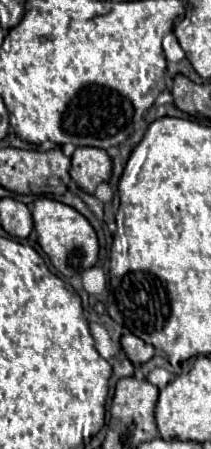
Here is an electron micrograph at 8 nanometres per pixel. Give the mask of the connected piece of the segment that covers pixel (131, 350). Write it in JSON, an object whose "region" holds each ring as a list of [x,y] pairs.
{"region":[[[125,334],[125,336],[121,338],[121,346],[123,346],[127,358],[129,358],[135,366],[147,362],[147,360],[153,358],[153,354],[155,354],[155,350],[153,350],[151,344],[145,344],[141,338],[137,338],[137,336],[133,336],[133,334]]]}

